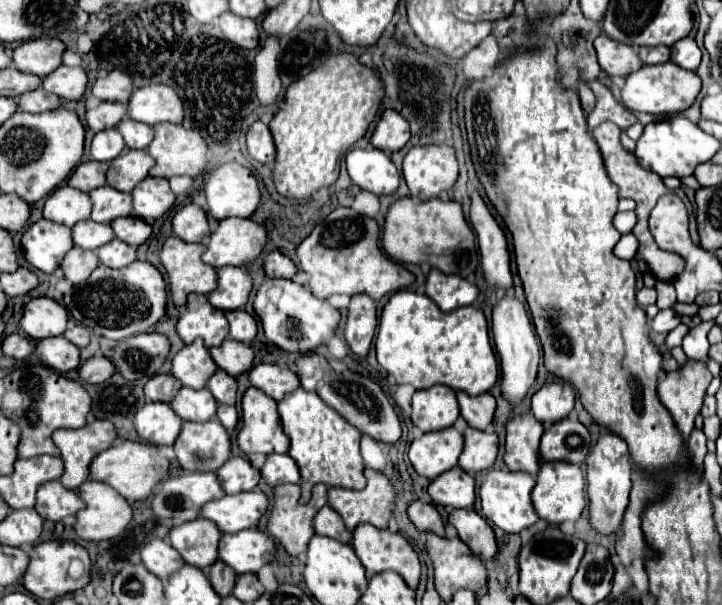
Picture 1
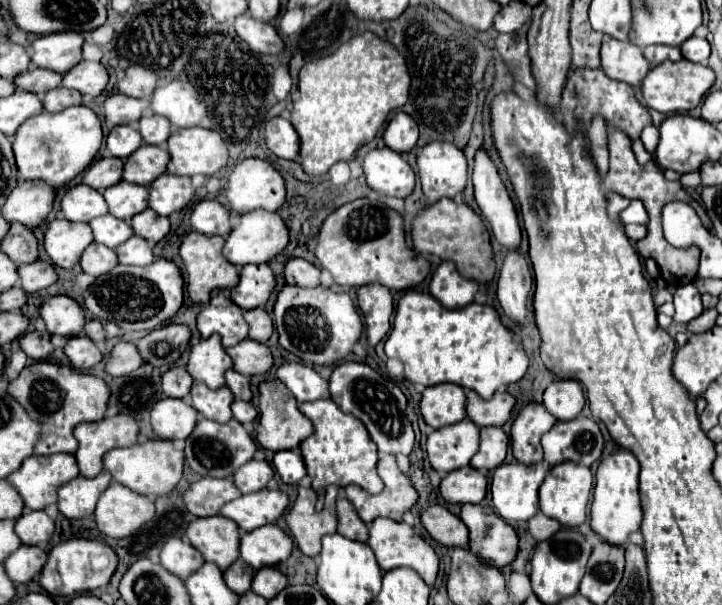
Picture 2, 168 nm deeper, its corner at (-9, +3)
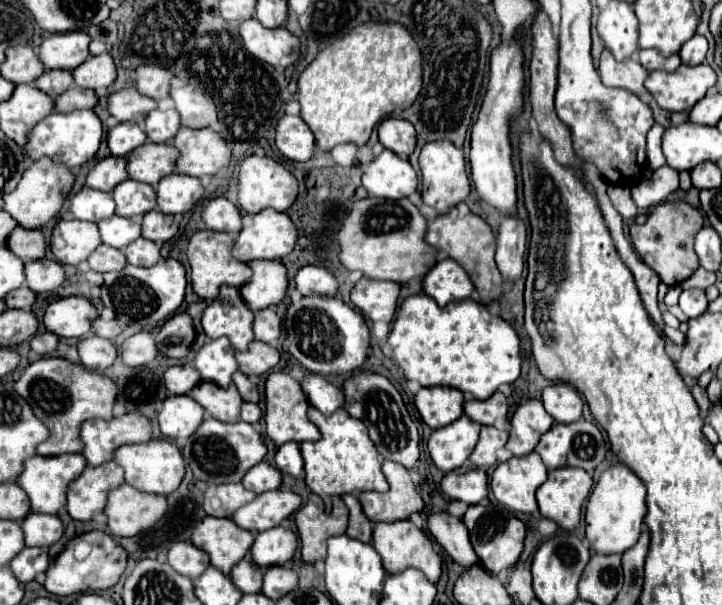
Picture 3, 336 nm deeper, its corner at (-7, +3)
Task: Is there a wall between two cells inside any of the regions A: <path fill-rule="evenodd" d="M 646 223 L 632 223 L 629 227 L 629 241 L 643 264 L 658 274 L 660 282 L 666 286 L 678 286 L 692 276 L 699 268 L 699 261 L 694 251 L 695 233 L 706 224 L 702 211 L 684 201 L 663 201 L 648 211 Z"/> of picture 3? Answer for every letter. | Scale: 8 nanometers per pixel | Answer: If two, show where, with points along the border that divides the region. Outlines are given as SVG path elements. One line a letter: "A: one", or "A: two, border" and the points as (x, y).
A: one

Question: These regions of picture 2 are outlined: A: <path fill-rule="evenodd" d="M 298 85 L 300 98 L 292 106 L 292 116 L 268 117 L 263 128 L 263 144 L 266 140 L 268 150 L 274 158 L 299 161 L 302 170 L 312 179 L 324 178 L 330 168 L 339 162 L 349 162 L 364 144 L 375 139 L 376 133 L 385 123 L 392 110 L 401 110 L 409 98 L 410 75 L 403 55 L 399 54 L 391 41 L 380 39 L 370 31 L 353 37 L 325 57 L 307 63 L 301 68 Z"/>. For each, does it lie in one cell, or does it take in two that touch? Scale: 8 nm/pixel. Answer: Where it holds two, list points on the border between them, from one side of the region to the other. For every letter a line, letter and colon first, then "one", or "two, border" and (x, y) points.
A: two, border (289, 118), (288, 120), (299, 139), (298, 159)

